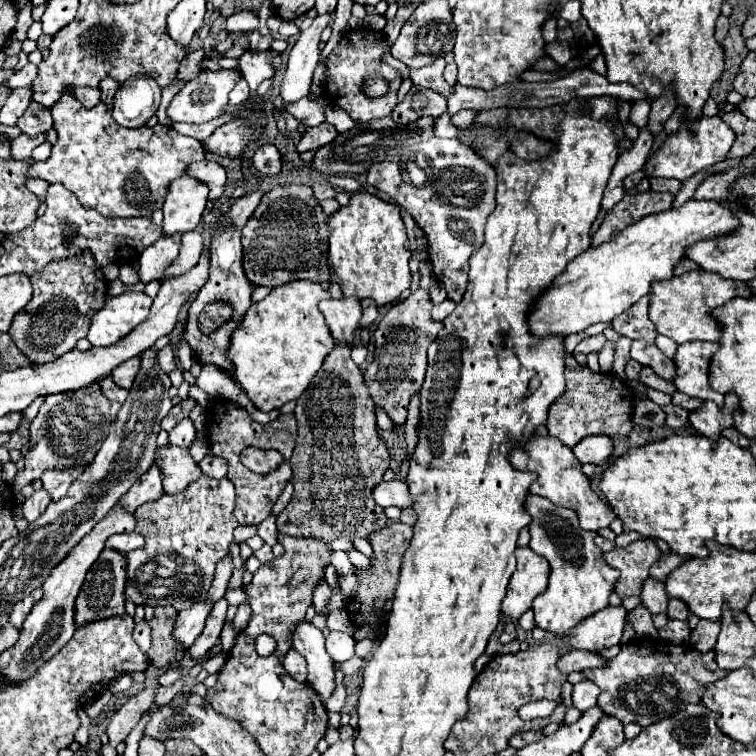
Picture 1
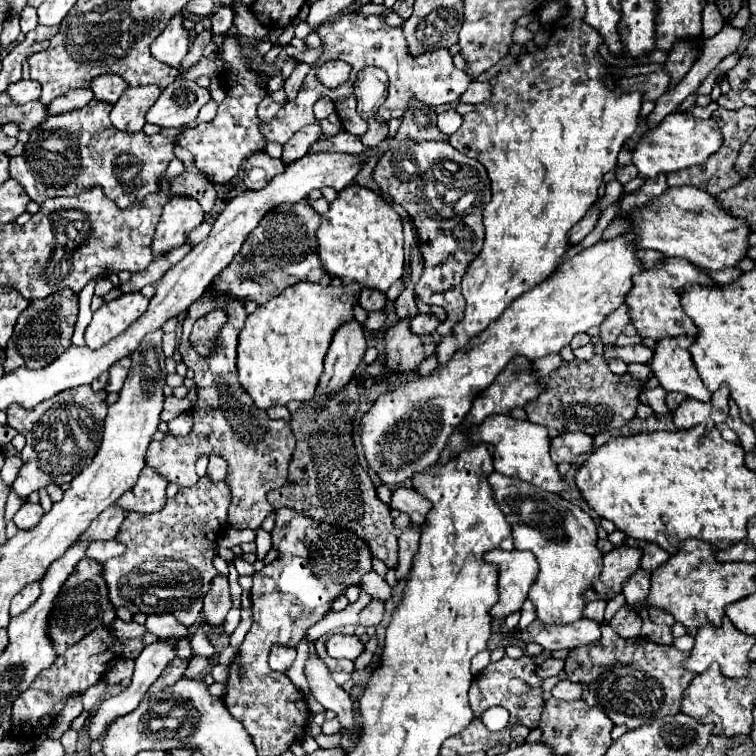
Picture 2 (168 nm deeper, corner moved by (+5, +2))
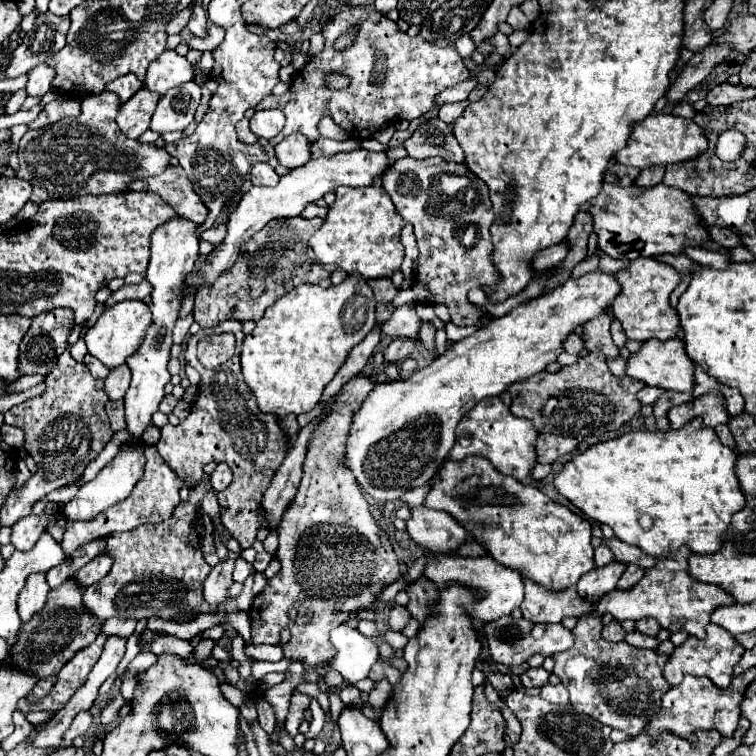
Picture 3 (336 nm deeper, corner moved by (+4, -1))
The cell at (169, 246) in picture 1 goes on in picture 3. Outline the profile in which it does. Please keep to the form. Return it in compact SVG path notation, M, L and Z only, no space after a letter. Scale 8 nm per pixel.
M141 280L139 284L131 284L131 286L125 284L123 288L119 288L117 292L113 292L113 294L107 298L105 306L111 308L113 304L123 302L123 300L143 300L145 296L149 296L149 290L153 290L153 286L149 286L149 282L145 282L145 280Z

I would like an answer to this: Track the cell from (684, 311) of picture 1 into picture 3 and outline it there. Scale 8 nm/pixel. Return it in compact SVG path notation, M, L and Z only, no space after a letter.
M637 258L629 264L627 270L621 270L615 274L617 282L621 284L619 296L613 300L611 312L613 316L623 324L623 330L629 340L669 340L677 338L681 320L677 318L677 310L669 304L671 292L679 286L681 274L655 258Z

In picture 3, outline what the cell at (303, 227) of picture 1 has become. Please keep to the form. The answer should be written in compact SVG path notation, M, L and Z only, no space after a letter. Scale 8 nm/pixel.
M303 216L281 218L267 224L257 236L257 246L253 250L243 252L243 258L237 258L237 262L225 274L221 274L213 286L203 286L197 292L193 308L195 322L199 322L203 328L211 328L227 318L239 322L257 322L269 306L273 306L285 292L299 284L319 284L329 288L329 272L307 256L307 242L321 224L321 218L307 220Z

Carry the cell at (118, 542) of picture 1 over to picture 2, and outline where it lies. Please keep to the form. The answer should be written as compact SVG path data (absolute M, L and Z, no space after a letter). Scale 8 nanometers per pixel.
M110 539L108 543L90 543L90 545L86 547L86 557L88 557L88 559L94 559L94 561L98 561L98 563L106 563L108 559L122 555L124 551L126 551L124 545L120 545L120 543L116 543L114 539Z

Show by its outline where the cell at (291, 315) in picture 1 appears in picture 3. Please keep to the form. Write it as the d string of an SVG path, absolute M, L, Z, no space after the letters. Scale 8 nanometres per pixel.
M359 274L347 276L339 286L321 288L301 284L275 302L243 340L241 370L257 398L261 412L277 416L313 410L323 388L333 380L349 350L359 344L375 324L375 300Z

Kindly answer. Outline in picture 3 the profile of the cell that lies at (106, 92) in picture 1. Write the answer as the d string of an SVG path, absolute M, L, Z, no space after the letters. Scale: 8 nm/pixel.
M125 74L125 76L117 78L117 82L109 82L107 90L109 90L109 92L115 92L115 94L121 98L121 102L127 102L141 86L143 86L143 84L137 80L135 74Z

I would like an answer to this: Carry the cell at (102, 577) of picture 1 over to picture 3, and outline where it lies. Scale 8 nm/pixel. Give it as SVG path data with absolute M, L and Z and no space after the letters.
M73 578L65 580L59 588L49 592L45 608L37 612L27 624L23 624L17 634L17 642L11 648L15 666L25 668L37 674L39 678L55 676L81 648L89 646L97 638L103 620L93 618L93 614L83 608L83 592L85 588L77 586Z

